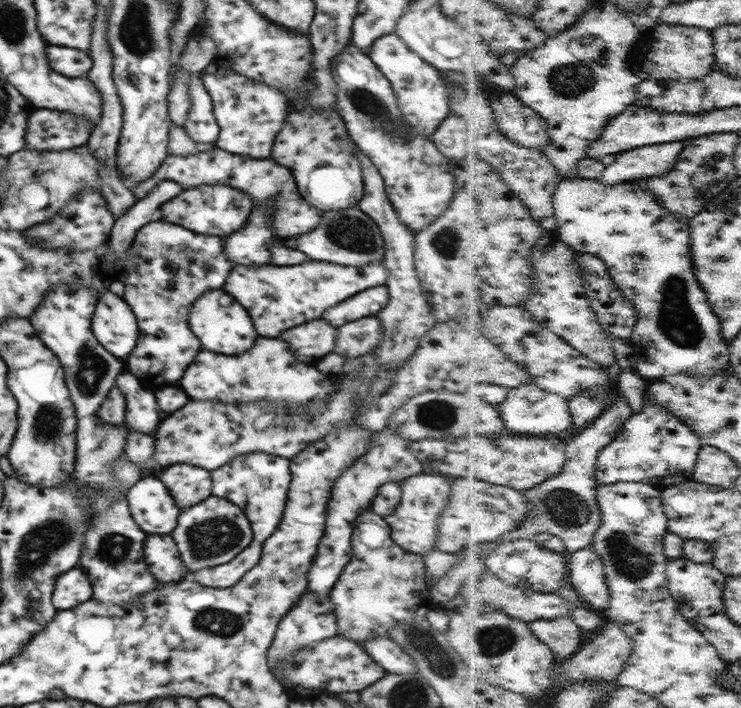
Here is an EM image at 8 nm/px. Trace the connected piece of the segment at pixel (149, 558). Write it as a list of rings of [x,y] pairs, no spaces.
[[[149,533],[143,542],[143,553],[148,570],[156,580],[173,583],[191,578],[171,535]]]

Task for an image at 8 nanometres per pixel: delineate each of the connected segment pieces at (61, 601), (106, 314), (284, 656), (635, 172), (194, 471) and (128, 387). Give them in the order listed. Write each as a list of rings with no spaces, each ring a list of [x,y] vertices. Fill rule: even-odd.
[[[79,566],[58,576],[53,587],[51,601],[58,611],[70,610],[93,598],[93,586],[89,576]]]
[[[104,292],[100,296],[92,318],[92,332],[96,340],[110,354],[122,358],[136,346],[139,328],[130,306],[116,294]]]
[[[309,590],[305,592],[297,605],[288,612],[286,616],[278,623],[274,640],[267,650],[267,663],[269,671],[273,673],[277,666],[285,660],[291,660],[295,652],[302,650],[305,646],[311,646],[321,640],[337,635],[337,620],[334,614],[334,607],[329,596],[318,600],[317,596]]]
[[[676,141],[638,147],[620,153],[616,160],[608,160],[602,182],[616,186],[621,182],[664,176],[675,169],[688,141]]]
[[[176,464],[166,468],[160,474],[160,480],[170,490],[170,496],[176,498],[176,507],[186,509],[194,506],[213,494],[210,472],[204,468],[194,468],[188,464]]]
[[[124,371],[115,382],[126,401],[125,424],[138,432],[152,434],[160,424],[160,409],[157,398],[148,392],[138,377]]]

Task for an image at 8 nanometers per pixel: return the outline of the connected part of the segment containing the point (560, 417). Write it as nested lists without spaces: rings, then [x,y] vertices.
[[[528,382],[521,387],[510,389],[509,397],[499,409],[508,431],[516,435],[557,436],[575,426],[571,401],[561,394],[548,392],[536,382]]]

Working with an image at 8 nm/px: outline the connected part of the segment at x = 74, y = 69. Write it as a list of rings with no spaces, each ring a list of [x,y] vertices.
[[[48,44],[46,58],[52,70],[68,78],[86,77],[92,67],[90,52],[84,52],[77,48]]]

